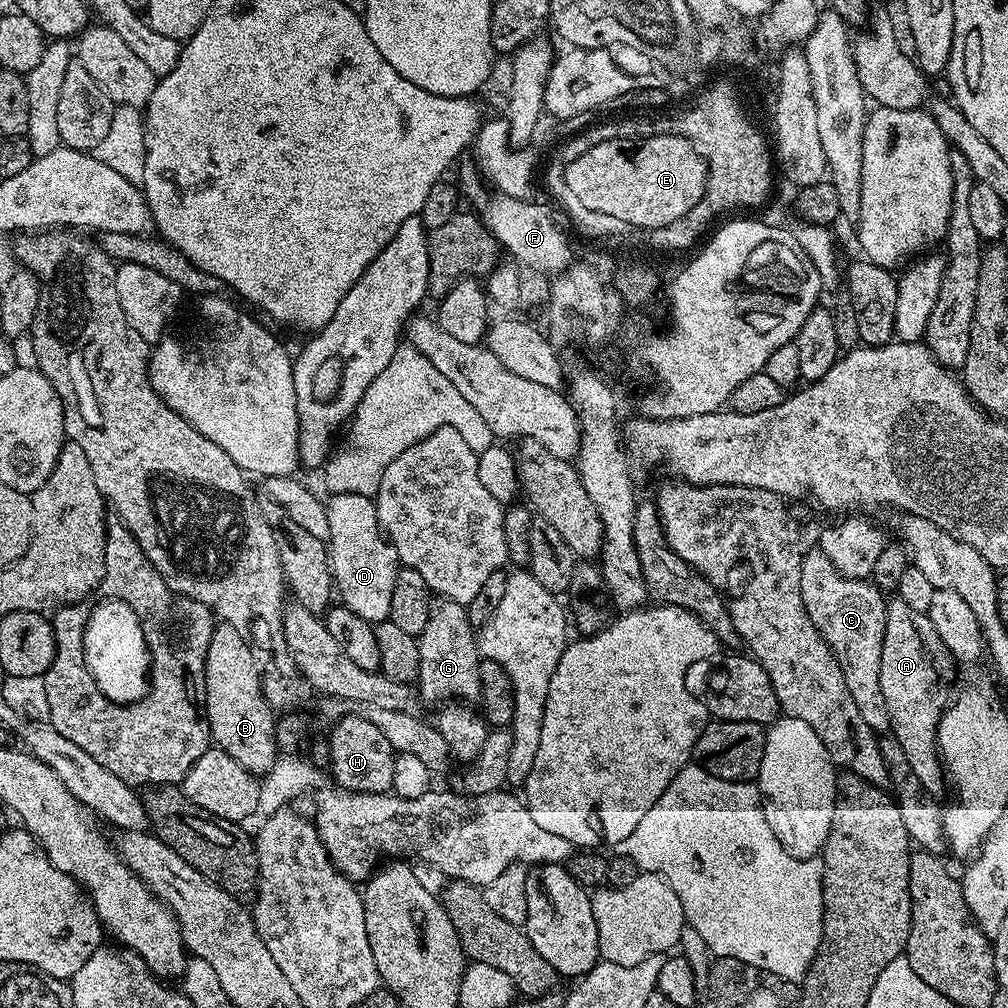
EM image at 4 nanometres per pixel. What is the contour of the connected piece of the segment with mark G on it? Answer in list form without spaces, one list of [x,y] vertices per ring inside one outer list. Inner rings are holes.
[[[433,595],[426,630],[416,641],[420,655],[419,699],[426,705],[441,702],[472,702],[480,694],[480,646],[477,633],[463,604],[448,597]]]

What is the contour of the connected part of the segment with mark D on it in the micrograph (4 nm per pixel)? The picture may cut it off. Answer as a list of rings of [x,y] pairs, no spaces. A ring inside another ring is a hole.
[[[338,494],[327,497],[324,509],[330,534],[326,541],[332,562],[335,591],[351,615],[375,626],[387,620],[390,598],[394,595],[394,578],[398,561],[392,543],[380,528],[373,497],[362,494]]]

